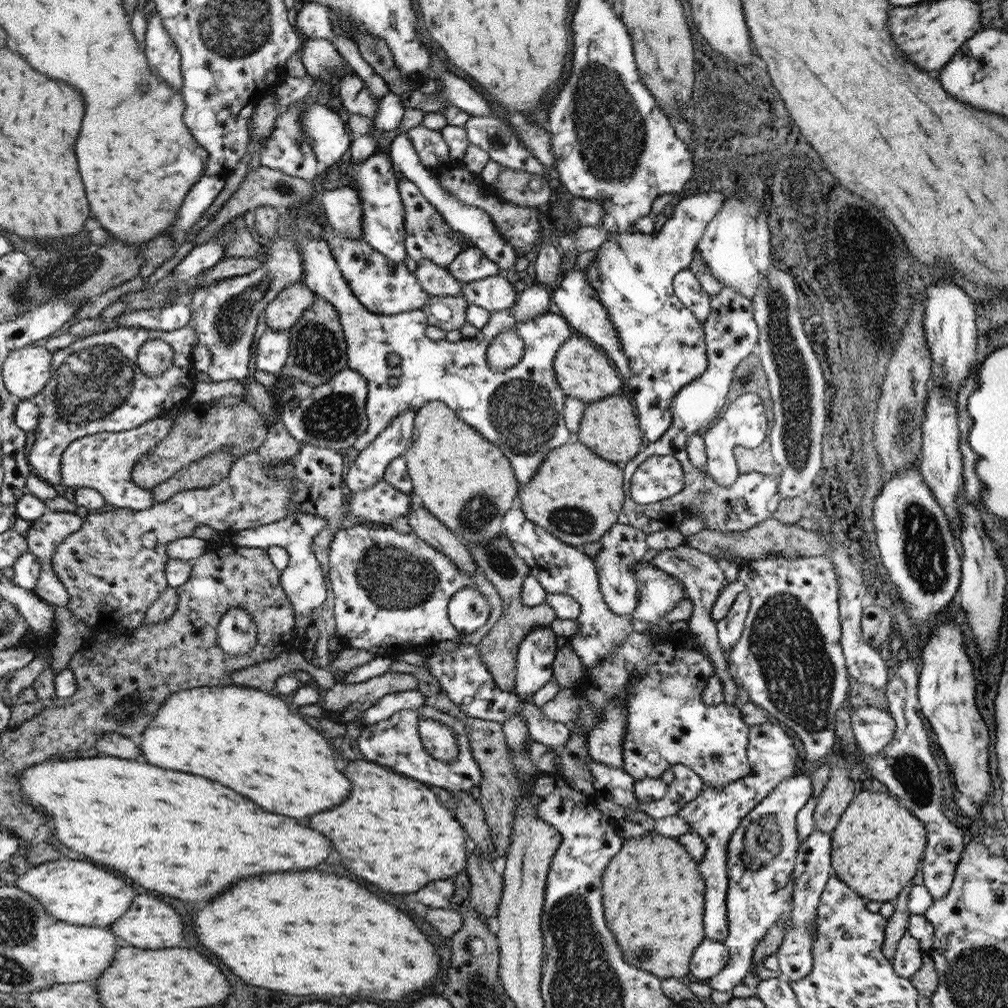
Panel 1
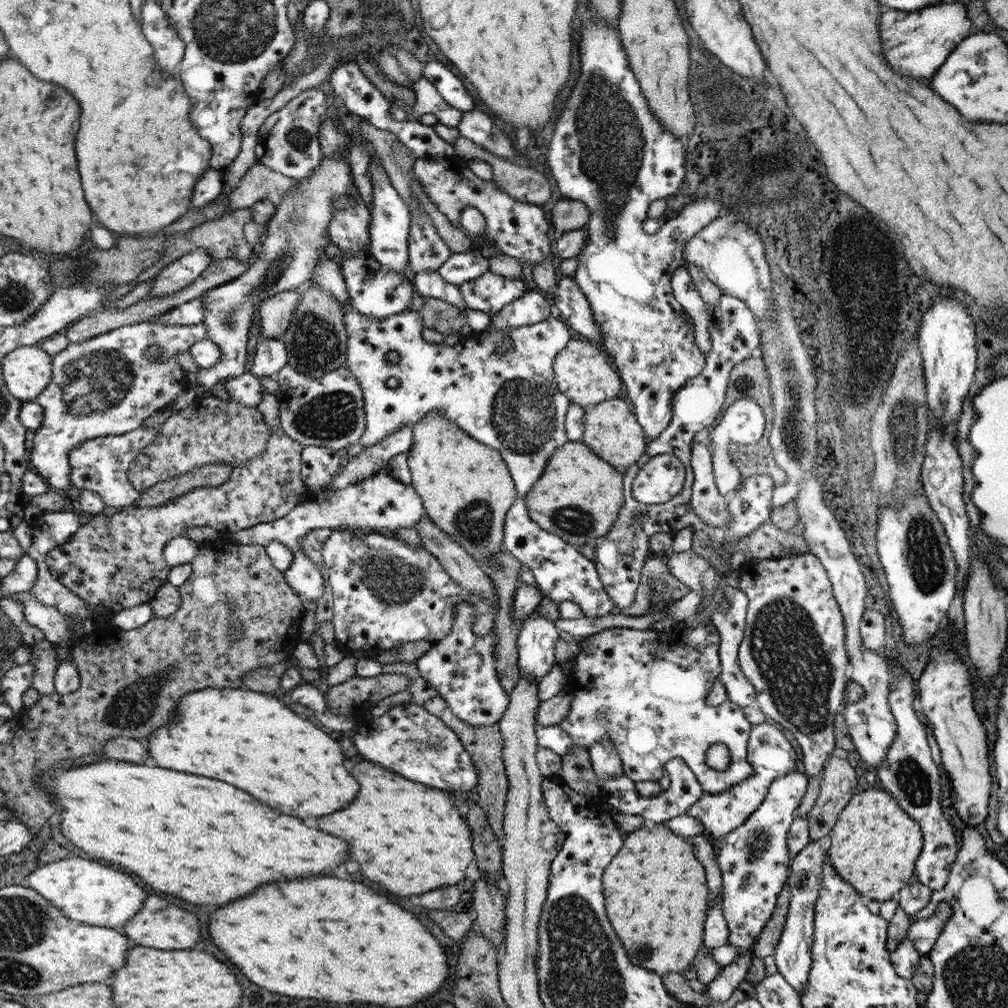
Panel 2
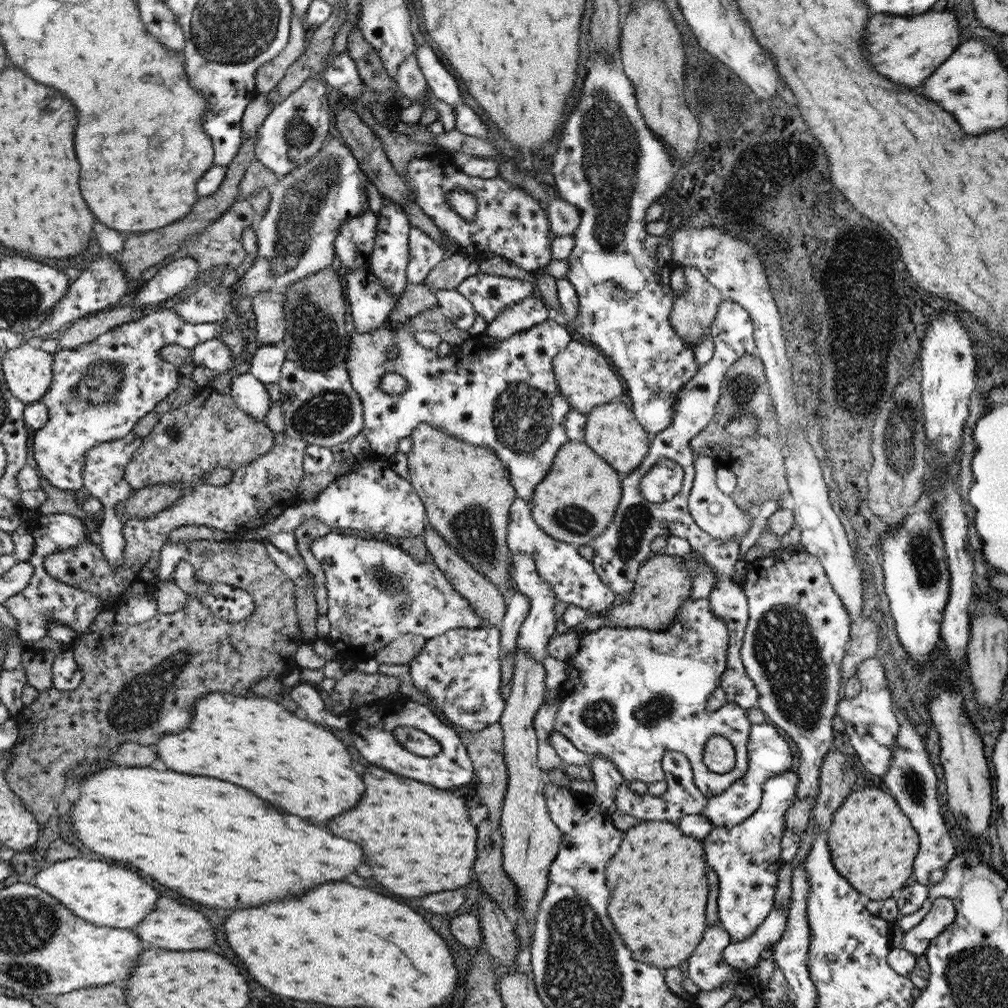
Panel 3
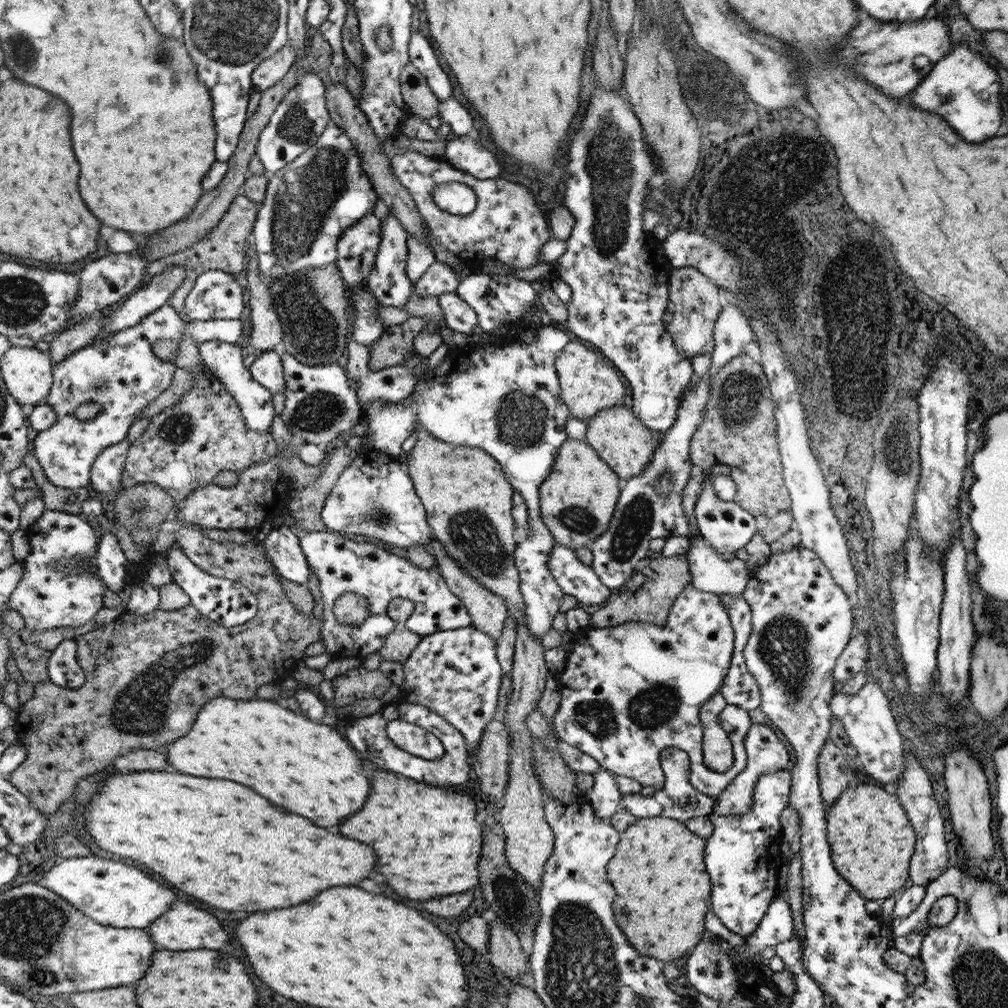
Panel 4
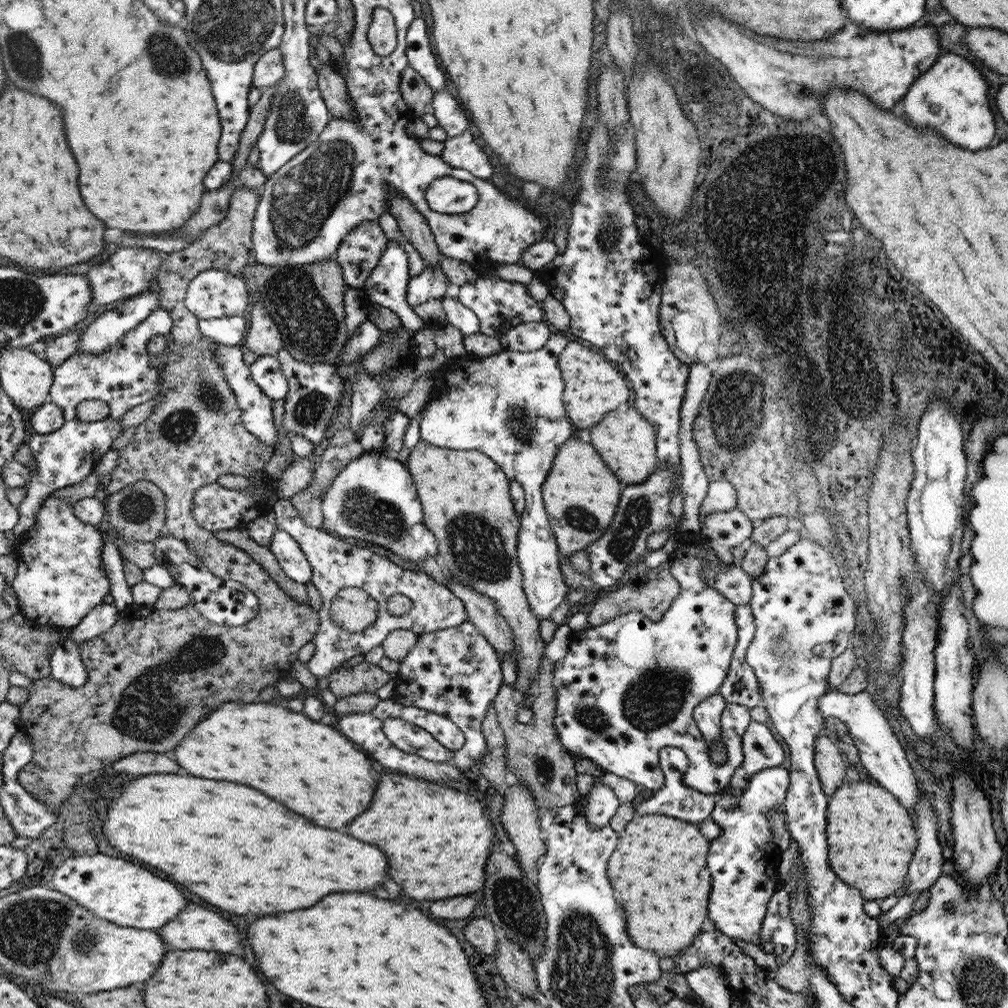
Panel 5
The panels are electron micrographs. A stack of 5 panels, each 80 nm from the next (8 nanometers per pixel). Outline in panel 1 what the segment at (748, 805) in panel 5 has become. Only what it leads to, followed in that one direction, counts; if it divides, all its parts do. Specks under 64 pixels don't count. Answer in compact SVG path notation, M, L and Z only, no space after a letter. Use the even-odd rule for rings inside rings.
M803 774L782 780L742 820L741 827L730 839L727 857L729 935L723 942L730 953L730 960L726 967L708 980L713 990L728 992L740 984L753 967L754 949L773 924L782 921L786 931L793 926L793 870L800 849L796 816L813 796L813 781L812 777Z

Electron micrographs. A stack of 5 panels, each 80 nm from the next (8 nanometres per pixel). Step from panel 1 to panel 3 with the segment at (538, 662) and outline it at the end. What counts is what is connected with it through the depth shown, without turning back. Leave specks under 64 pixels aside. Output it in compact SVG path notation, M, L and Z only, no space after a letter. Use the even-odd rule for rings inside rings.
M518 554L513 558L513 584L514 588L522 591L531 602L528 616L518 629L517 648L525 650L525 653L539 662L544 662L548 654L548 640L554 636L557 617L554 616L554 605L559 601L553 593L553 588L541 577L537 571L536 560L533 554Z

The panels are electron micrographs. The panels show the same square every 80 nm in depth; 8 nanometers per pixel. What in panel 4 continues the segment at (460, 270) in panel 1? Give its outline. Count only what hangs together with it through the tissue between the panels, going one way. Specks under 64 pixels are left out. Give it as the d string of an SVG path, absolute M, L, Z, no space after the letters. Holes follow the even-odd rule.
M437 262L425 273L422 279L414 282L413 292L418 296L439 297L443 292L455 292L459 285L458 274L452 266Z

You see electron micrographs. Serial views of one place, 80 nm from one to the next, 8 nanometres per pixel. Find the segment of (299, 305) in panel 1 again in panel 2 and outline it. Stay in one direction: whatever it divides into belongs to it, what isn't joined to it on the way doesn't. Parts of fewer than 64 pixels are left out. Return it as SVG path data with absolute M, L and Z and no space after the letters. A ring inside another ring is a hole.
M292 290L275 294L259 304L262 338L284 337L300 299L300 293Z

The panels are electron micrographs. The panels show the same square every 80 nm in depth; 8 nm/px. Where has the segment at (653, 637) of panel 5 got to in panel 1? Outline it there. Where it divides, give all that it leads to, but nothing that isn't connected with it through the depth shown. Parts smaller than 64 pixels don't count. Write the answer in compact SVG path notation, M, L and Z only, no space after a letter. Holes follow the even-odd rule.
M690 630L686 635L669 635L667 640L662 641L654 641L644 632L633 632L626 640L619 642L615 650L611 650L611 655L600 666L585 668L585 678L580 680L576 687L579 689L580 705L575 708L576 719L570 722L569 727L573 730L575 725L582 725L586 731L584 736L588 738L590 732L598 728L598 722L604 716L604 708L610 702L624 698L627 728L622 750L626 772L631 773L635 780L639 781L646 777L661 777L669 765L685 764L701 776L704 785L722 788L752 772L752 765L748 760L750 726L746 725L742 718L739 705L705 704L704 692L710 678L715 674L711 660L703 653L695 634Z

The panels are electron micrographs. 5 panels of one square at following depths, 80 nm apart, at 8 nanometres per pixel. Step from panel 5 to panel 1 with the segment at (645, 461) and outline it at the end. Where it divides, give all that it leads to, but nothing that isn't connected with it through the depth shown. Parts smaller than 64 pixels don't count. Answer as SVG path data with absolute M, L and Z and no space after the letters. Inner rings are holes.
M622 393L622 396L610 395L586 404L574 439L593 449L594 452L598 452L597 455L604 460L625 464L644 448L642 433L642 429L638 428L634 406L630 404L628 398L624 398Z

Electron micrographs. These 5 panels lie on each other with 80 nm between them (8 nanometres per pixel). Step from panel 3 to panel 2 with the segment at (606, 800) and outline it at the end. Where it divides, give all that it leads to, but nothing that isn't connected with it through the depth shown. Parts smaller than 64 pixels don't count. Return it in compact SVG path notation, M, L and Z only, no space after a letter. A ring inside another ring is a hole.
M602 740L602 742L594 744L593 747L589 748L589 754L591 765L601 784L604 784L605 780L610 777L624 774L621 756L610 744L610 740Z

